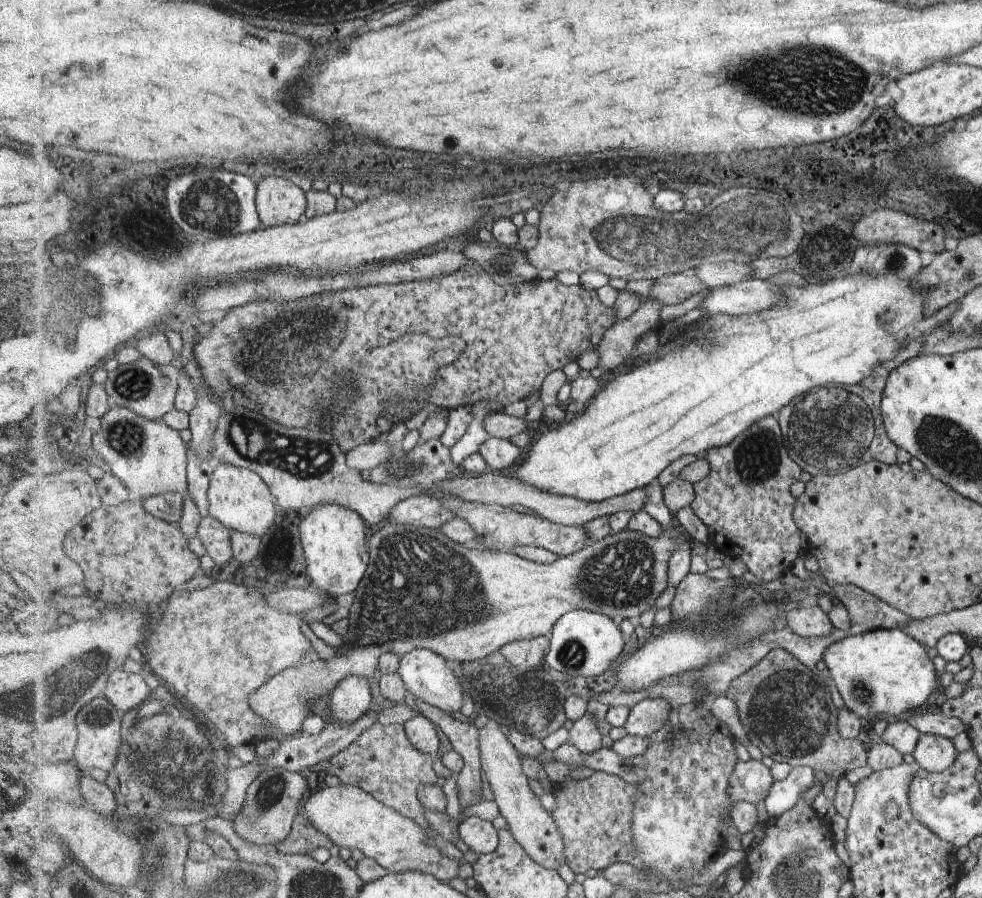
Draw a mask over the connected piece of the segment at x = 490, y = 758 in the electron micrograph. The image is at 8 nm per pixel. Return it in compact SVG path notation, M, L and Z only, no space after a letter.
M492 723L484 726L480 732L480 753L482 768L494 793L499 811L506 819L507 827L514 834L517 842L535 862L547 869L559 871L567 863L564 854L564 840L558 830L553 813L547 812L539 796L531 790L529 778L521 766L521 754L501 729Z

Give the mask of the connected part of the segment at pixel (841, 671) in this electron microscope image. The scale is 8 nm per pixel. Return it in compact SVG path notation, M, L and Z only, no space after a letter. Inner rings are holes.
M899 629L850 635L827 648L823 660L846 707L871 723L919 708L935 686L935 670L922 644Z

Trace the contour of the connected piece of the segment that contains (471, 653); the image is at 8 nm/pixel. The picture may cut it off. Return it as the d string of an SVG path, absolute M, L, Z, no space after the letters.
M389 522L389 524L373 534L369 540L371 557L370 565L367 569L366 577L362 580L362 583L355 592L355 599L349 609L349 616L347 617L349 622L351 622L349 625L349 632L343 636L341 646L335 648L335 652L337 653L336 658L324 661L323 659L316 659L313 657L308 661L301 663L299 666L290 667L289 669L285 669L283 672L276 674L270 681L266 681L265 684L261 685L255 692L250 694L249 702L251 708L265 723L274 727L277 733L285 735L285 738L290 738L291 736L300 734L299 730L303 728L305 718L313 714L312 706L314 705L314 702L321 701L323 697L331 694L345 677L355 675L365 677L368 680L373 677L375 668L378 668L380 657L383 653L396 652L401 656L404 656L415 649L431 649L436 653L443 655L447 660L458 660L465 664L477 662L478 660L485 658L485 656L489 656L489 654L501 650L506 644L515 641L526 641L530 638L535 638L535 636L550 635L558 621L565 616L565 614L570 614L575 610L599 612L599 614L609 616L617 624L621 624L625 619L635 622L643 612L647 610L653 610L655 612L655 600L657 600L669 586L668 567L670 566L671 556L677 552L679 544L688 539L689 536L680 526L675 528L675 530L664 530L659 538L651 538L643 532L627 529L619 533L612 533L602 540L591 541L586 548L579 550L579 552L572 553L567 557L560 557L559 560L553 562L553 564L547 565L526 560L525 558L521 558L521 556L517 556L517 554L505 551L465 548L465 546L460 545L458 542L452 541L439 529L396 525L395 523Z

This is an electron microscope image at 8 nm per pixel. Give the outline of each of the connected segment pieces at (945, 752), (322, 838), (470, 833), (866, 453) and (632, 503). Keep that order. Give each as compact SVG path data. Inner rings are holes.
M925 734L919 738L912 757L924 773L943 773L954 764L958 753L951 739Z
M301 811L298 814L297 822L295 822L295 824L292 826L291 834L286 838L285 841L277 844L277 850L279 853L283 853L284 855L294 855L297 853L305 855L310 854L310 852L313 852L313 850L317 850L317 848L321 848L321 846L326 849L331 848L333 844L334 842L329 838L329 836L327 836L324 832L321 832L307 817L304 816L303 812Z
M477 816L466 818L461 822L460 836L468 848L479 855L495 852L500 841L493 822Z
M877 366L875 372L863 382L854 386L830 385L814 389L810 394L795 398L789 406L781 410L777 418L784 426L783 438L786 439L786 448L794 462L799 463L802 470L812 477L830 472L845 472L852 467L863 466L865 463L878 461L889 466L895 466L895 446L893 440L887 437L880 416L881 392L888 376L887 370Z
M487 470L483 476L463 475L455 477L451 482L453 496L461 497L466 501L480 503L481 505L503 505L504 507L524 506L535 514L553 523L568 526L586 526L589 522L600 517L611 517L617 512L631 510L631 512L644 511L647 504L647 492L645 489L637 489L624 496L614 497L604 502L593 503L579 500L569 496L556 496L539 490L537 487L524 483L517 478L504 478Z

